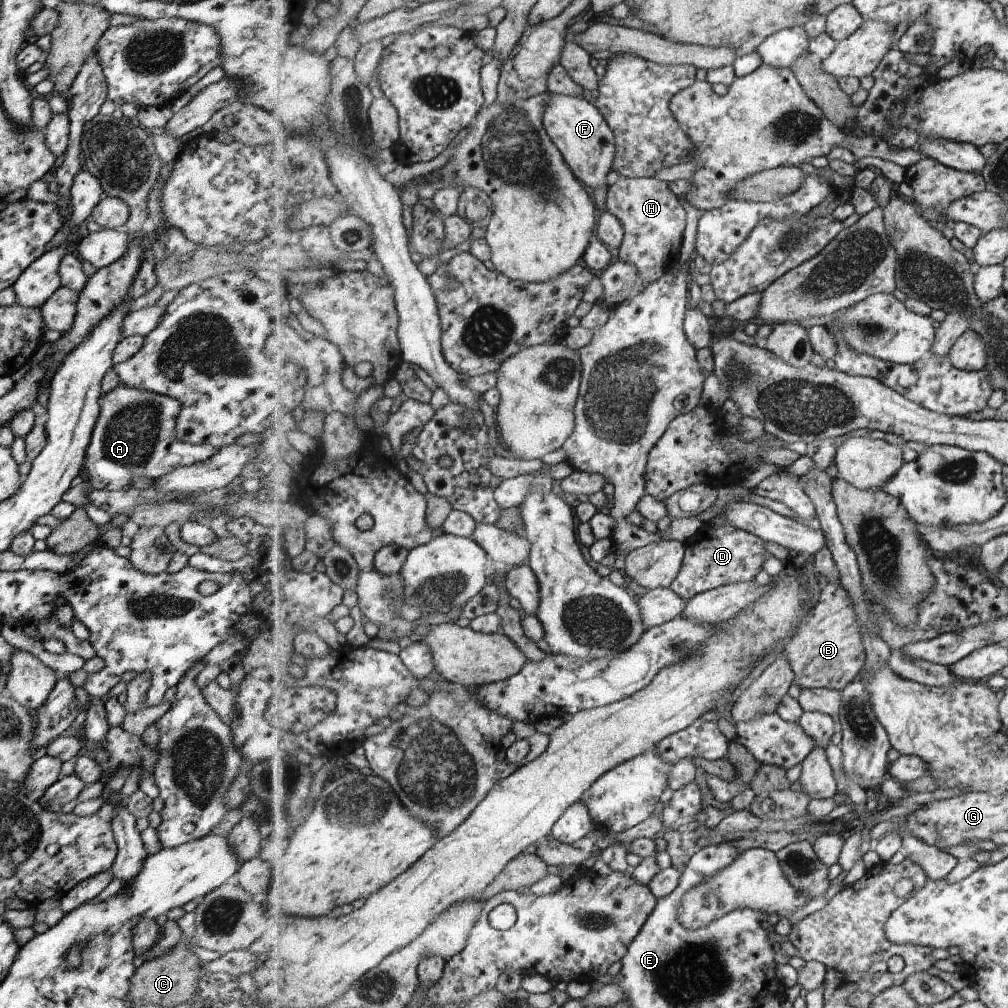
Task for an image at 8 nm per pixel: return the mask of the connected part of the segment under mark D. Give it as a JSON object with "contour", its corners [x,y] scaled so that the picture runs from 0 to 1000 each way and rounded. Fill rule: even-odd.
{"contour":[[[725,520],[706,525],[698,524],[678,538],[680,544],[678,560],[672,573],[663,584],[683,596],[693,588],[717,580],[747,576],[749,571],[757,566],[759,556],[765,554],[765,548],[761,546],[759,537],[749,529],[732,525]]]}

